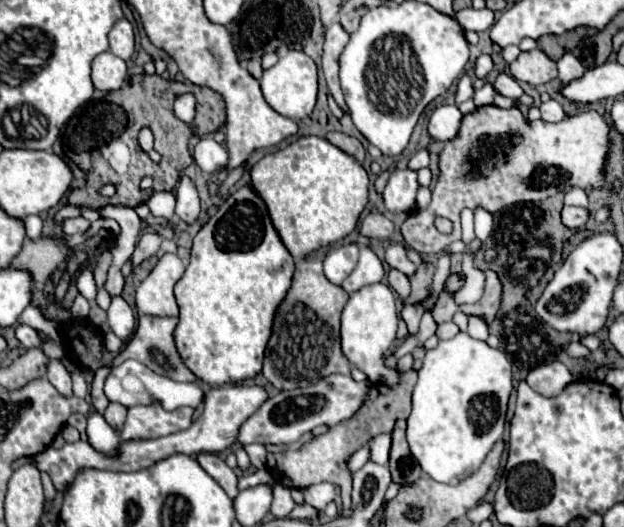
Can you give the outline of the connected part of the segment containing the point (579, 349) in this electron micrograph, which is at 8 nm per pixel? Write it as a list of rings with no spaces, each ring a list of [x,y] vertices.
[[[577,340],[567,342],[567,344],[565,344],[565,352],[567,352],[567,356],[571,356],[571,358],[579,358],[579,356],[587,356],[587,354],[589,354],[589,350],[587,350],[583,344],[579,344]]]

